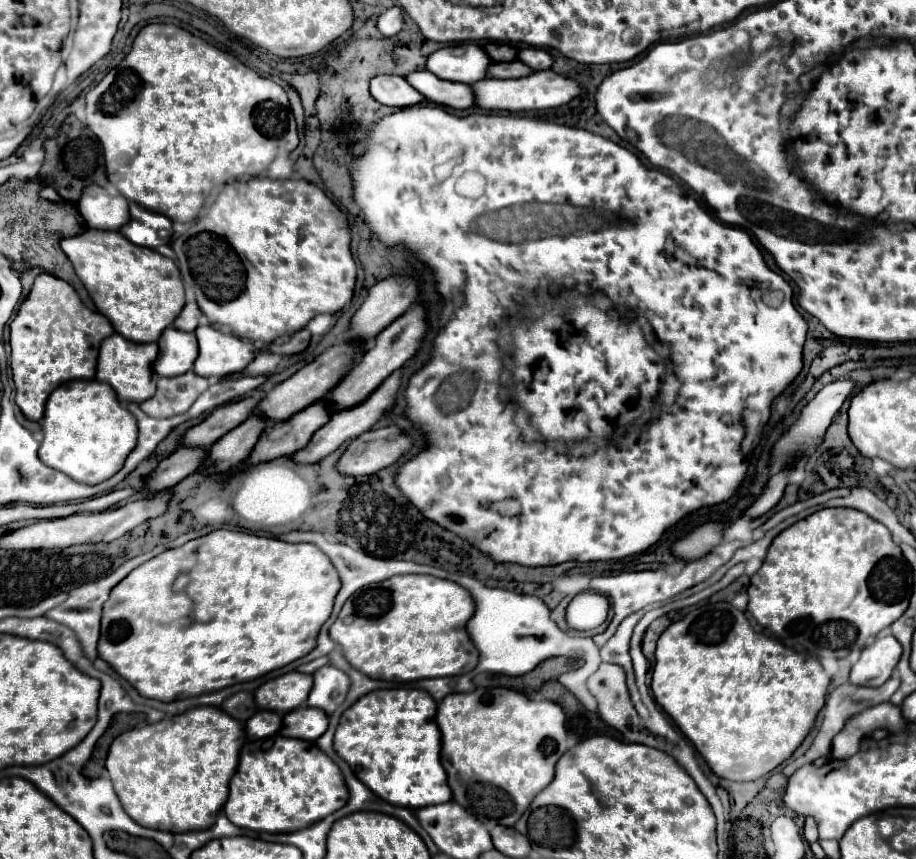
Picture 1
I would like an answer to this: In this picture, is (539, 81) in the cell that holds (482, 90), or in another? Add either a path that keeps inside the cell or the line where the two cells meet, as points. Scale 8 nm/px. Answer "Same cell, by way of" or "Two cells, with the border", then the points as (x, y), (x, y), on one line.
Same cell, by way of (510, 88)

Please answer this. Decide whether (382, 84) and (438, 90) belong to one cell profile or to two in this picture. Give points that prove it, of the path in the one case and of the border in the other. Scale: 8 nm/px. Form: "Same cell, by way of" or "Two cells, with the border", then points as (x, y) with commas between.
Two cells, with the border (404, 77), (405, 81), (409, 83), (409, 85), (413, 87), (414, 90), (417, 90), (419, 93), (421, 93), (421, 95), (423, 95), (425, 103)

